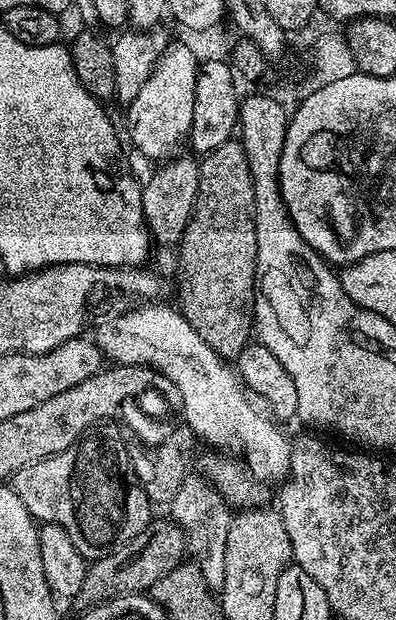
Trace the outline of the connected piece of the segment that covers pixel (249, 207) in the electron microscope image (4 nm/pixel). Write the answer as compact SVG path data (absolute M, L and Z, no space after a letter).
M234 138L223 142L223 146L219 146L219 150L208 153L200 161L201 169L199 170L199 194L195 198L195 210L193 217L189 219L189 225L185 227L185 233L181 235L177 252L177 268L181 271L181 304L179 310L187 318L187 322L191 322L191 326L195 330L195 334L199 334L199 338L203 338L203 342L207 342L207 346L211 346L211 350L215 350L215 354L219 354L221 359L226 362L236 361L241 355L241 351L251 342L254 335L254 316L256 302L256 230L253 215L255 214L255 191L252 185L251 170L248 169L247 154L244 152L244 146L240 139Z

